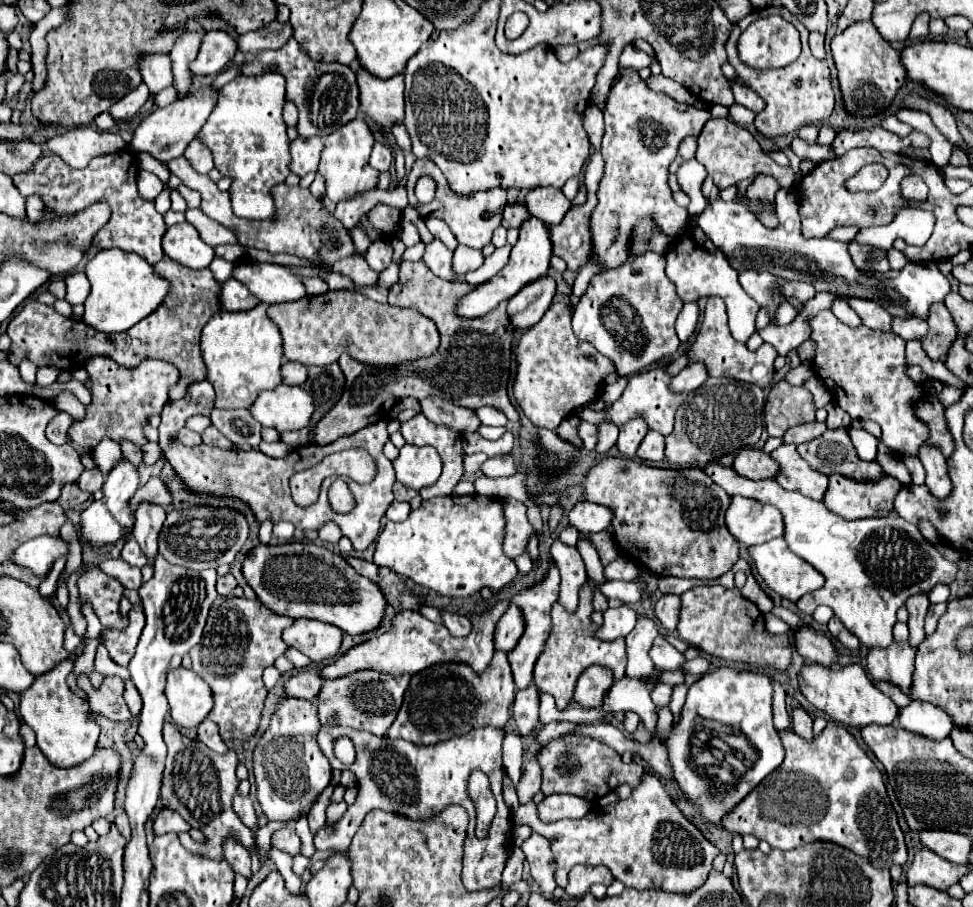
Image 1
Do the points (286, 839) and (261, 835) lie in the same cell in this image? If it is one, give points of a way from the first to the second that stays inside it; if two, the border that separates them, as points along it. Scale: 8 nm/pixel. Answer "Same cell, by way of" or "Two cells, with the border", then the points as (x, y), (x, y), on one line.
Two cells, with the border (270, 847), (270, 840), (272, 838), (272, 835), (275, 832), (279, 832), (279, 830), (288, 828), (292, 825)

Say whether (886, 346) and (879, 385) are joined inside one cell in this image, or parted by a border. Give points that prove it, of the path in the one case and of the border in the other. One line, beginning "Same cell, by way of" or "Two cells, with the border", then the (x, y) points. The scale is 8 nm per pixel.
Same cell, by way of (882, 364), (873, 382)

